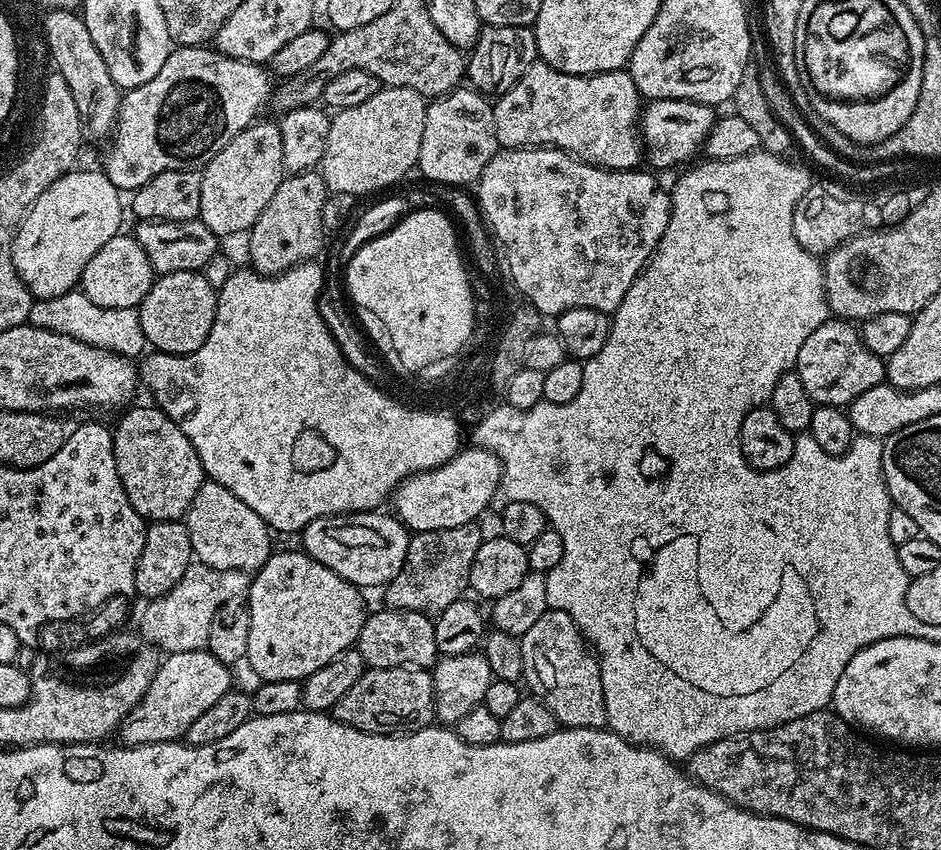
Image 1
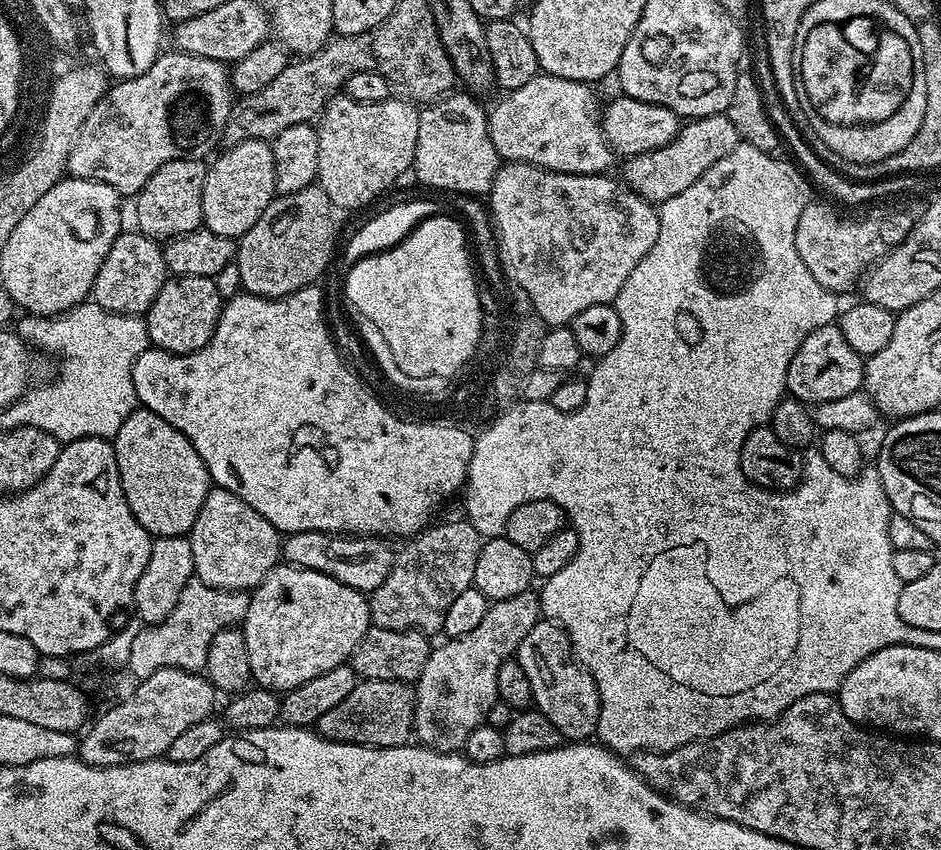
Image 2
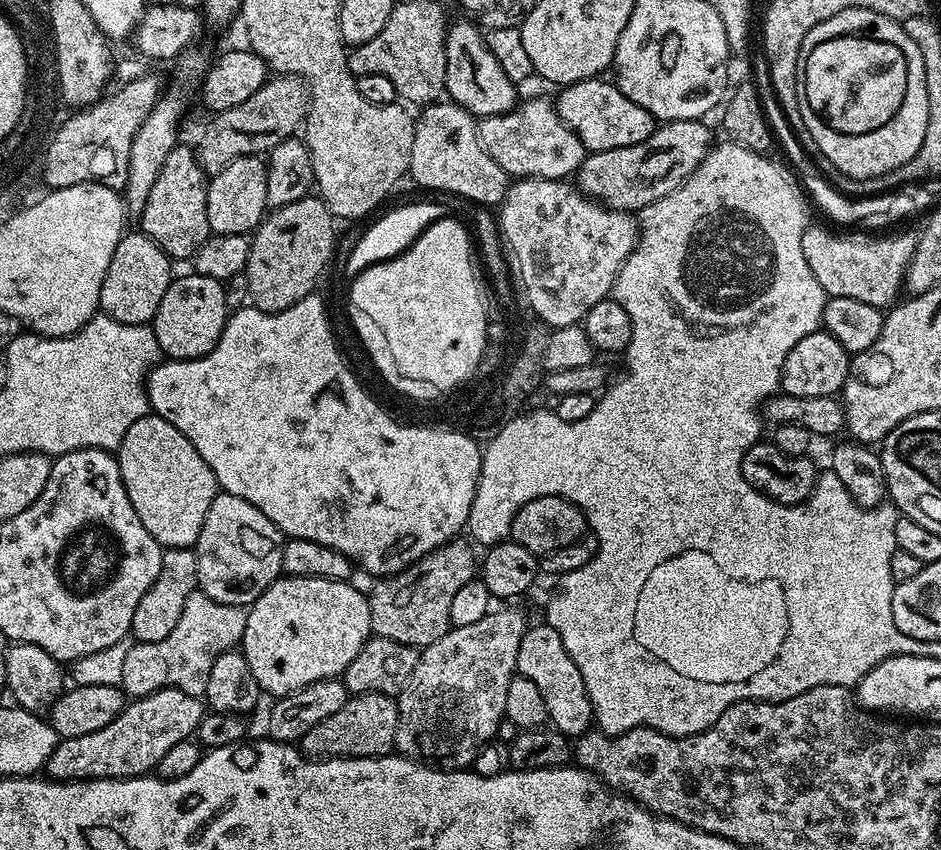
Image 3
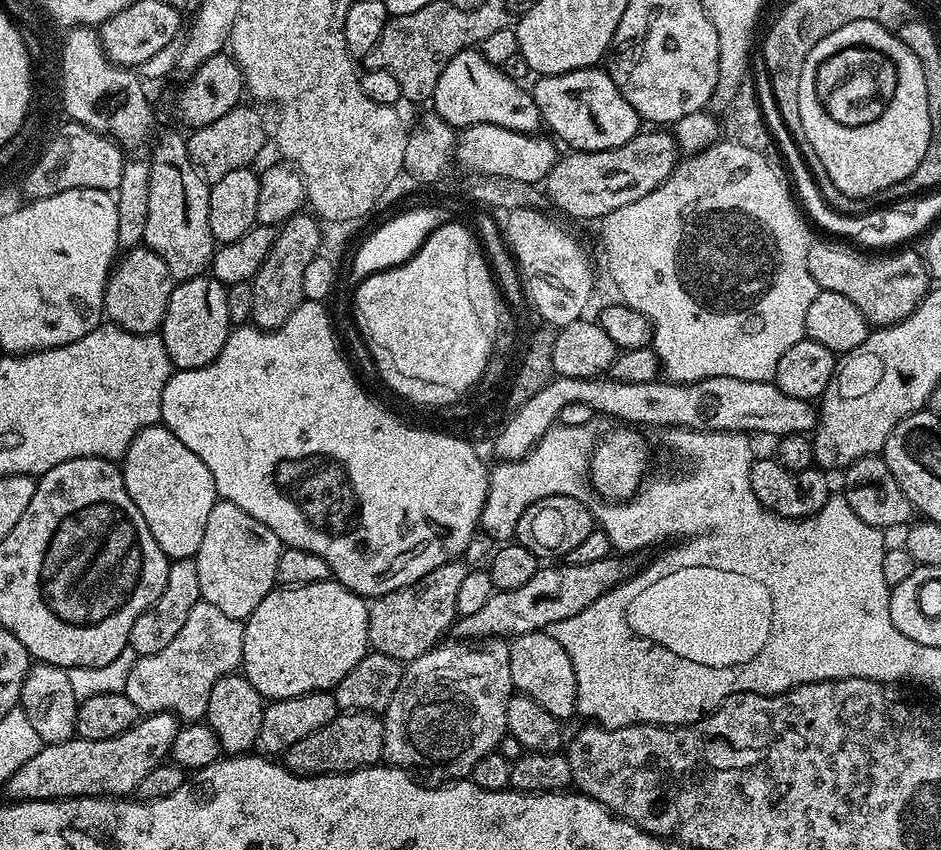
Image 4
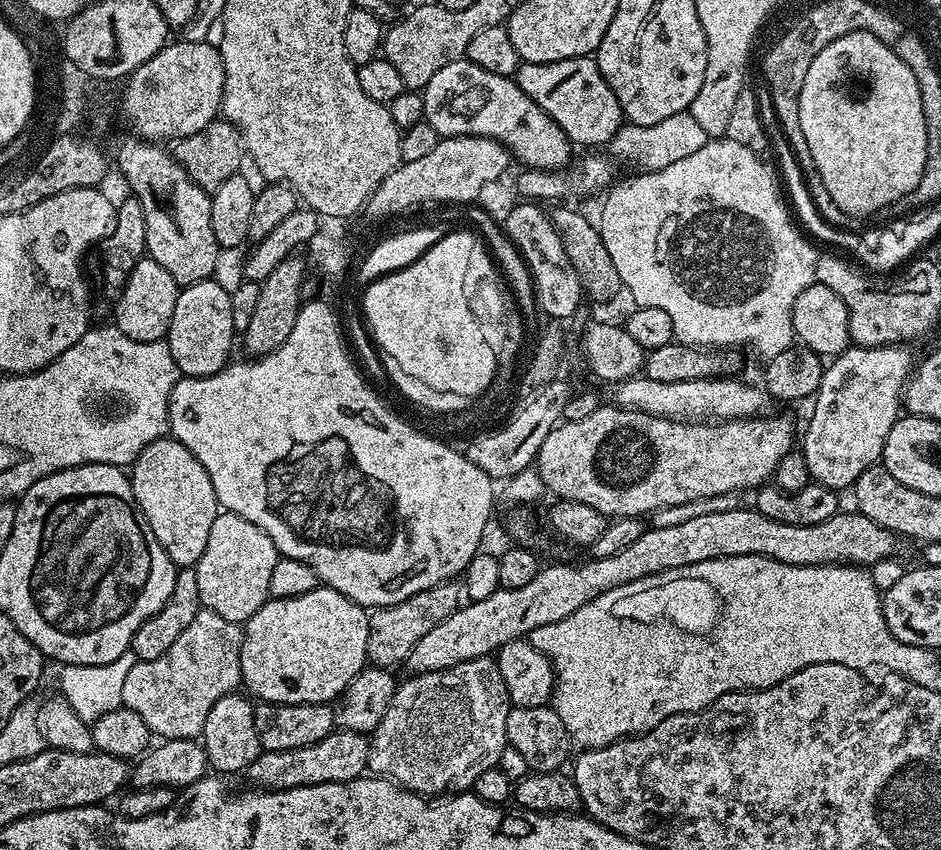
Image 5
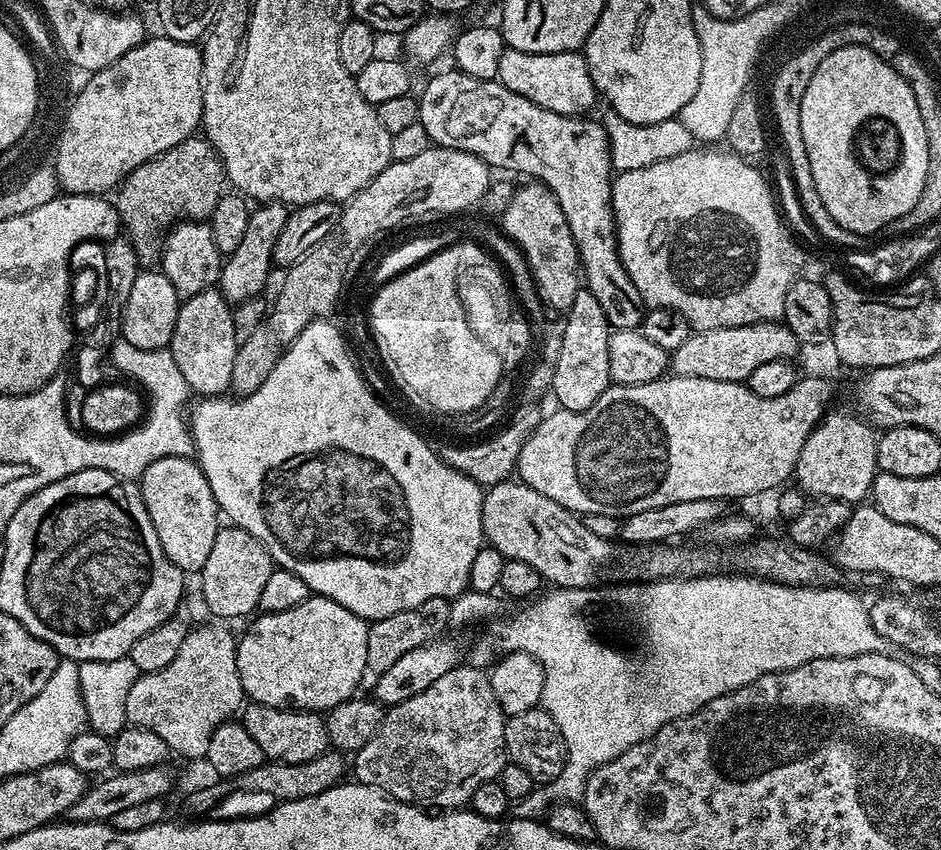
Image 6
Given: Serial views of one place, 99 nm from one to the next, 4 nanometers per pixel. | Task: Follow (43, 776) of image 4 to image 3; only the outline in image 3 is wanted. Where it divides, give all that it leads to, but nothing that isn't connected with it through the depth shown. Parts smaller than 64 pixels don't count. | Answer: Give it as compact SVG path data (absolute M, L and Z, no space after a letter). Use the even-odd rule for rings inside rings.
M163 688L151 692L149 696L141 696L125 703L122 714L118 714L118 718L114 718L110 726L102 726L102 730L94 730L94 734L78 734L78 738L61 739L60 745L48 759L47 775L53 780L125 780L131 776L155 773L162 757L172 747L178 746L178 742L189 739L204 715L206 704L199 696L191 696L177 688Z

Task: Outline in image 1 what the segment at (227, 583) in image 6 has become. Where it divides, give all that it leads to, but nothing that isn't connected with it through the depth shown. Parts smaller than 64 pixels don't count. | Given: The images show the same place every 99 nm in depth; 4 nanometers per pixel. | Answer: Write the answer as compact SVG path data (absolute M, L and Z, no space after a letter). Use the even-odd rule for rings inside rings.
M211 478L198 486L198 494L194 494L194 502L190 502L183 521L190 534L193 557L214 570L238 570L255 574L274 551L273 533L266 521L254 514L254 510L250 510L242 498Z

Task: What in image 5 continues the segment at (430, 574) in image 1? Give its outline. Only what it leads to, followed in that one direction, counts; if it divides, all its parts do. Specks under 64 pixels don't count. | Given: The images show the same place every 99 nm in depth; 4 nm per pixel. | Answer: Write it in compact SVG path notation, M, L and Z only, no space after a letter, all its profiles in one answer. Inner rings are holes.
M445 582L438 586L430 586L430 590L410 594L410 598L394 606L375 609L368 617L368 637L366 638L368 664L389 670L395 669L395 664L403 665L408 659L410 650L418 646L419 640L429 630L434 630L438 622L450 618L450 614L454 614L461 604L461 585L456 582Z

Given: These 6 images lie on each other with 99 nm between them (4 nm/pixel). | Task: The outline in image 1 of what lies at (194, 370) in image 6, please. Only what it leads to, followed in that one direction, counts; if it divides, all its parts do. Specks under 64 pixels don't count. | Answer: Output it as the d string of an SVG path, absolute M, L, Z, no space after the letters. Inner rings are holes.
M203 272L157 275L138 309L145 341L155 351L165 352L168 356L188 356L198 350L198 346L206 342L210 326L214 326L216 293L217 289L206 282Z

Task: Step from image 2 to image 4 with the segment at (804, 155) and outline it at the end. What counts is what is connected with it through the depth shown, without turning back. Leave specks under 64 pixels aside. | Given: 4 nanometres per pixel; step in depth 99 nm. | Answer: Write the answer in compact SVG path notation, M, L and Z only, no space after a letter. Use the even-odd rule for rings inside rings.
M756 54L751 57L750 80L751 83L756 86L756 97L760 103L760 109L764 115L764 121L768 127L768 132L772 135L775 147L780 147L780 152L784 155L785 162L788 163L786 172L790 177L790 184L794 189L795 199L798 201L803 215L807 217L813 225L816 223L817 226L824 231L821 233L831 234L833 237L836 237L840 232L856 232L856 228L864 228L864 224L860 224L860 220L856 214L834 210L822 198L820 191L816 189L814 178L806 166L806 162L802 162L802 154L798 150L796 143L792 140L792 135L786 126L786 122L782 122L782 114L778 114L778 102L774 102L774 94L772 93L772 87L770 86L770 74L766 70L766 62L764 61L763 55Z

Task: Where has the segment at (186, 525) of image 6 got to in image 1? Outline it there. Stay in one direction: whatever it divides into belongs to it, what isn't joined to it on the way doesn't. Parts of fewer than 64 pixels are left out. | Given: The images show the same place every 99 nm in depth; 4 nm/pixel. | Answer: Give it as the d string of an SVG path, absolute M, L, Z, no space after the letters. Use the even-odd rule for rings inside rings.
M155 406L132 408L117 424L112 434L114 458L122 490L130 498L130 506L145 521L183 520L188 514L198 486L202 486L206 473L190 438L165 412Z

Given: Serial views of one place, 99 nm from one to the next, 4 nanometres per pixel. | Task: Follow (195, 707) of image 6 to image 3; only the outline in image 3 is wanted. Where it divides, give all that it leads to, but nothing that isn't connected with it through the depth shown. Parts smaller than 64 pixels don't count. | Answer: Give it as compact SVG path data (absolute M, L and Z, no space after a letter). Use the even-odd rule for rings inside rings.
M194 591L186 598L182 618L178 618L174 631L162 642L133 643L123 663L119 687L129 697L149 696L163 688L177 688L191 696L203 697L210 670L218 654L233 651L243 641L248 608L214 602L202 591Z

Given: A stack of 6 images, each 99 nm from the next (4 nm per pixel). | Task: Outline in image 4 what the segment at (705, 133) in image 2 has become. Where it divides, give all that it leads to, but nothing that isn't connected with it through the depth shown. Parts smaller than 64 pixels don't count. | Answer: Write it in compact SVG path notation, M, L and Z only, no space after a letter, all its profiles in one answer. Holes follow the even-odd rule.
M641 130L636 133L626 146L618 146L610 150L598 150L597 152L569 151L569 156L561 155L556 165L552 167L548 176L542 182L543 191L546 193L551 207L557 213L565 212L576 220L599 221L606 214L618 210L618 206L630 206L630 202L638 202L638 198L646 198L650 190L657 188L666 178L672 176L682 152L677 147L676 137L668 130Z

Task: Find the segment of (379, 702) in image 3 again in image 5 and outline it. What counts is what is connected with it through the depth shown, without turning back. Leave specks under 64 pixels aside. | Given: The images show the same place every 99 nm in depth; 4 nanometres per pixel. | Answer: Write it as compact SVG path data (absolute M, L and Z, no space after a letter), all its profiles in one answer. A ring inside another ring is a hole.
M336 728L322 742L310 746L298 746L294 750L261 750L258 758L250 762L246 777L253 789L266 792L285 792L291 788L315 784L345 784L359 780L368 772L370 740L365 733Z

